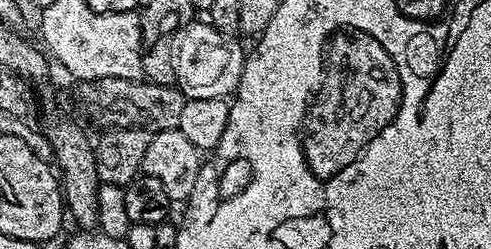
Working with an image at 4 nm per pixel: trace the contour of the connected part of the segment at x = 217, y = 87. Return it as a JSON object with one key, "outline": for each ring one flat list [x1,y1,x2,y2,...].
{"outline":[[208,21,186,23,180,28,173,49,175,65,175,86,185,94,186,99,229,99,243,77,246,48,236,43,236,38,219,32]]}

